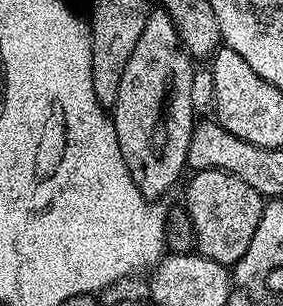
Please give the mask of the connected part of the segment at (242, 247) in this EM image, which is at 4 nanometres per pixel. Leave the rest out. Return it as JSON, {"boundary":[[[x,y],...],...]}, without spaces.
{"boundary":[[[195,171],[189,176],[190,184],[186,187],[186,211],[190,214],[190,223],[194,226],[194,239],[198,242],[197,250],[204,257],[217,263],[233,265],[248,253],[248,244],[252,242],[252,233],[256,233],[256,225],[260,225],[260,217],[264,206],[264,196],[256,193],[248,181],[240,181],[238,175],[227,171]]]}

